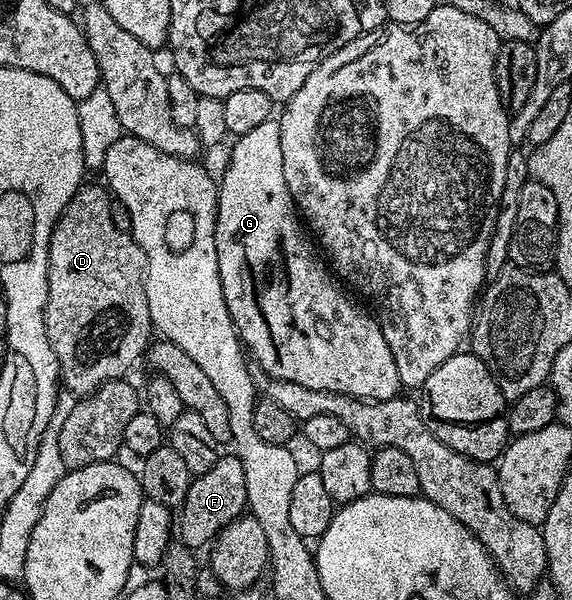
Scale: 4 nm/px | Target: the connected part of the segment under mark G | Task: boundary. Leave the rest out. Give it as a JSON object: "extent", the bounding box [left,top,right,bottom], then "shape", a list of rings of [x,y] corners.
{"extent":[215,120,403,402],"shape":[[[270,120],[259,124],[252,132],[240,135],[234,142],[237,143],[234,144],[233,151],[229,154],[229,163],[225,166],[225,175],[219,178],[217,187],[215,248],[219,260],[219,276],[221,277],[223,296],[227,300],[227,308],[231,317],[233,317],[235,328],[241,336],[246,351],[251,355],[252,361],[256,365],[262,366],[272,378],[287,380],[291,384],[303,384],[303,388],[315,388],[316,390],[326,390],[336,394],[346,394],[352,398],[364,398],[367,402],[382,402],[398,397],[403,390],[399,380],[399,368],[395,368],[391,348],[387,348],[387,340],[383,340],[383,332],[379,328],[376,317],[330,273],[324,261],[321,263],[317,259],[317,254],[319,255],[318,247],[315,245],[314,239],[307,233],[306,227],[299,217],[297,205],[293,202],[291,192],[283,180],[283,144],[281,143],[280,121]]]}

